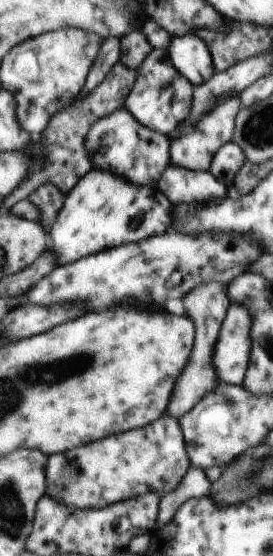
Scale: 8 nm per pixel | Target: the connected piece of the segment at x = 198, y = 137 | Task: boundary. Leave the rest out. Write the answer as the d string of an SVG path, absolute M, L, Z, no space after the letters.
M238 96L219 98L219 102L215 104L215 108L209 114L205 114L195 124L195 128L191 132L181 134L175 140L170 140L169 156L171 164L178 167L185 167L193 172L207 172L211 168L217 150L221 146L232 142L233 133L236 132L236 117L239 116L242 108L241 99Z

